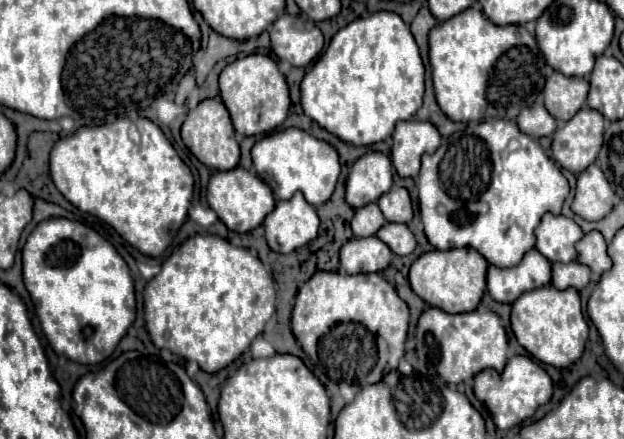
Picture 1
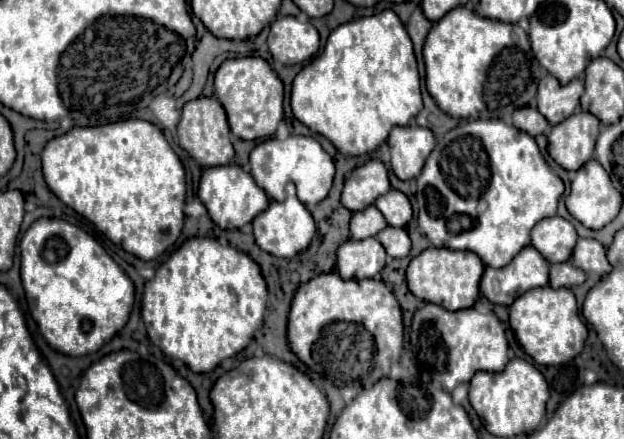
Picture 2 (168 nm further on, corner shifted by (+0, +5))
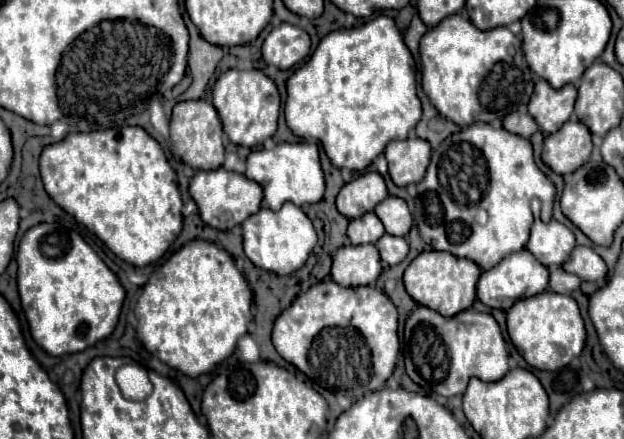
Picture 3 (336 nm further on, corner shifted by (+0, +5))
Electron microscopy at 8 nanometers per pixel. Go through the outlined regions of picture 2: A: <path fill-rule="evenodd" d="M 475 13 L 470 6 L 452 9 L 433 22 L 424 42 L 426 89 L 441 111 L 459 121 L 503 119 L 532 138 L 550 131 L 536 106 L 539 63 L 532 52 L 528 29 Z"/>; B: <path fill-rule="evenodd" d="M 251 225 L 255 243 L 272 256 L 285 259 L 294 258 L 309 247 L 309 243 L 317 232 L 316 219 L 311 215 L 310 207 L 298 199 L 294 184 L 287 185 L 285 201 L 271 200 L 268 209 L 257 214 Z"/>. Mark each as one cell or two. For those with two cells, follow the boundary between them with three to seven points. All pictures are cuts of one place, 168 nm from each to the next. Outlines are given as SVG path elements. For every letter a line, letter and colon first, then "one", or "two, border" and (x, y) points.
A: two, border (535, 105), (518, 107), (511, 114), (510, 120), (512, 122)
B: one

